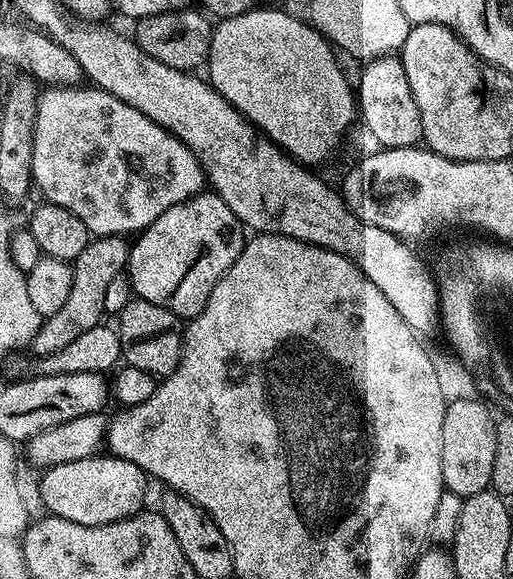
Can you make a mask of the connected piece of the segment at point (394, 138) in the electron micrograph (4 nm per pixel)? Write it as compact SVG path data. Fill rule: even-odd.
M389 55L380 57L376 60L369 61L365 65L366 68L362 72L362 77L356 80L356 108L360 113L360 120L366 123L366 128L379 140L379 145L382 148L412 148L415 147L422 140L422 123L420 122L420 110L416 110L416 98L412 94L412 90L408 86L408 74L404 74L404 66L402 65L401 59L397 55Z

